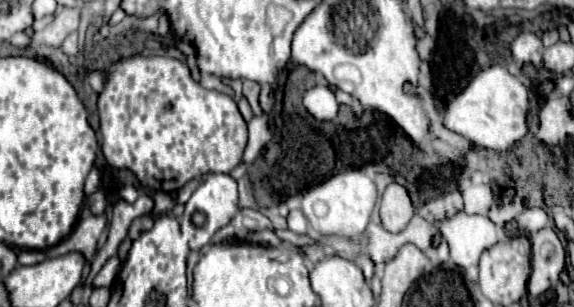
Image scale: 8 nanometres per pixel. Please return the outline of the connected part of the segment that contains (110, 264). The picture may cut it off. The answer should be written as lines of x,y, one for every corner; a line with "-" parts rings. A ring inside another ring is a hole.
117,255
112,256
104,264
100,272
91,282
93,288
110,288
121,269
121,261

